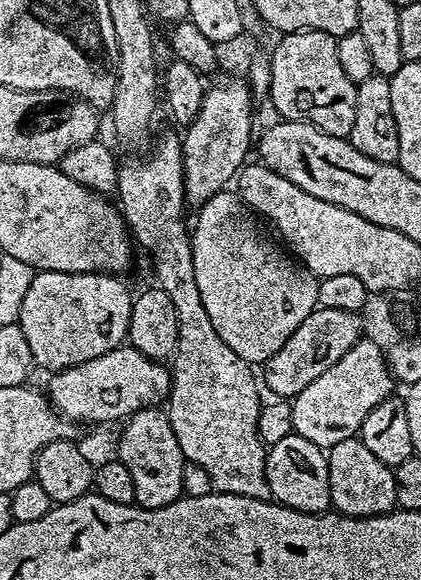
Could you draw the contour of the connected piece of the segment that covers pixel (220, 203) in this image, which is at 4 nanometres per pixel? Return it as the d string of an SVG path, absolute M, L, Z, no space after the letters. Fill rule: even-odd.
M222 192L215 196L211 196L211 200L207 200L196 211L197 223L195 223L194 226L192 223L191 226L193 263L195 264L195 284L199 284L199 296L203 296L203 308L207 308L207 316L211 316L211 324L215 324L215 332L219 332L221 339L224 340L244 362L250 364L264 364L268 358L275 356L275 352L279 352L279 348L283 348L283 344L291 336L291 332L295 332L295 328L299 328L299 324L303 324L303 320L307 320L307 316L311 316L311 312L318 309L317 284L319 280L313 273L306 270L305 267L301 265L300 261L290 257L276 241L273 243L272 240L257 227L258 219L255 217L253 211L241 201L236 193L229 193L230 192Z

